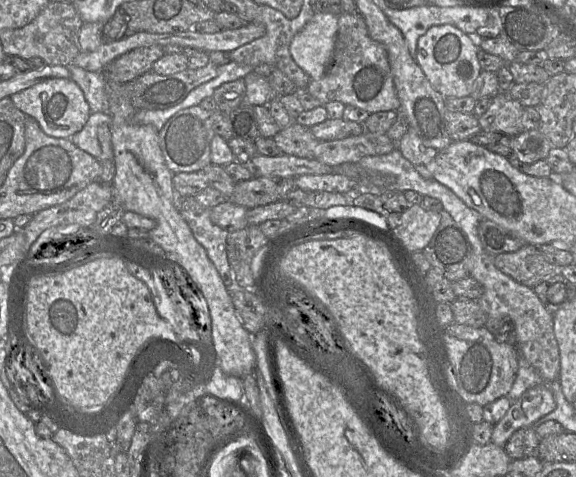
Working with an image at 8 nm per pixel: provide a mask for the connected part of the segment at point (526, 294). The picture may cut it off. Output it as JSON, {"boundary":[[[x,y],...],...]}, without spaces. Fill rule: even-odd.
{"boundary":[[[485,249],[484,253],[473,253],[470,276],[482,284],[484,292],[478,299],[471,300],[478,301],[488,318],[509,317],[515,327],[517,359],[520,352],[545,381],[559,380],[560,353],[554,335],[553,314],[545,308],[532,288],[500,271],[494,265],[494,257]]]}

